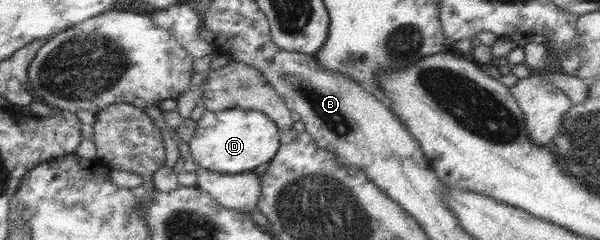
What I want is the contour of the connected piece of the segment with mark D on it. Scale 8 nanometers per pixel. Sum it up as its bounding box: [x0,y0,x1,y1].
[187,109,280,175]

